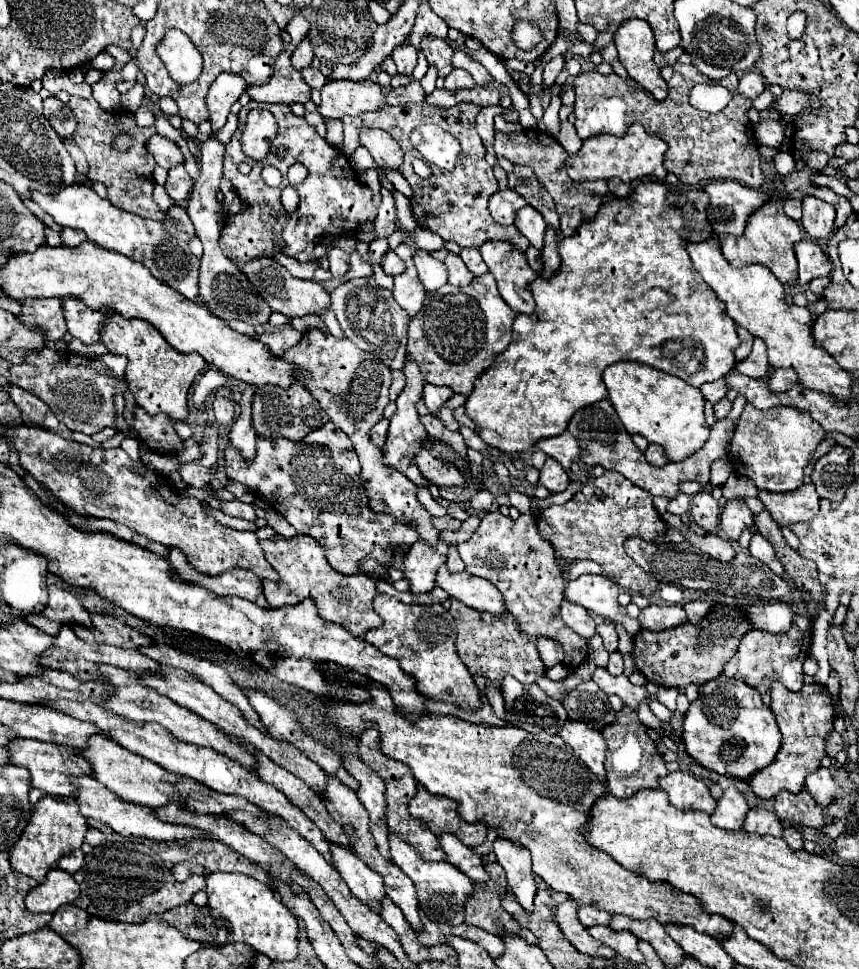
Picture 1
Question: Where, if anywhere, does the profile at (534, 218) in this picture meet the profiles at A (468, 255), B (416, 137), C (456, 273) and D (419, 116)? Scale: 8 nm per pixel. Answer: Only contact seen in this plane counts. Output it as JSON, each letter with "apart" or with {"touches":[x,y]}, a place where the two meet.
{"A":"apart","B":"apart","C":"apart","D":{"touches":[522,234]}}

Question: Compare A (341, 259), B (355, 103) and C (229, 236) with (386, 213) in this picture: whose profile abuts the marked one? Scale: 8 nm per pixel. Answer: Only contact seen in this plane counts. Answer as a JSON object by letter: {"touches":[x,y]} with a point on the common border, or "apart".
{"A":"apart","B":"apart","C":{"touches":[376,214]}}

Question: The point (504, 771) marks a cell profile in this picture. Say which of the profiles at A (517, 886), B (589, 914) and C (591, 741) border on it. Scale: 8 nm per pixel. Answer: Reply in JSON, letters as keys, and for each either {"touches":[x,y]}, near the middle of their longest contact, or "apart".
{"A":{"touches":[523,847]},"B":{"touches":[597,907]},"C":{"touches":[581,760]}}

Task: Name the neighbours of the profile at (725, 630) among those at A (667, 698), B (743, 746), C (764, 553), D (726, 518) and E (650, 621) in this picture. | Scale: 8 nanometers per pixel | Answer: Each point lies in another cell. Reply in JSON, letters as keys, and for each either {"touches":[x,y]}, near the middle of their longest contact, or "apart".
{"A":{"touches":[669,687]},"B":{"touches":[709,680]},"C":"apart","D":"apart","E":{"touches":[663,629]}}

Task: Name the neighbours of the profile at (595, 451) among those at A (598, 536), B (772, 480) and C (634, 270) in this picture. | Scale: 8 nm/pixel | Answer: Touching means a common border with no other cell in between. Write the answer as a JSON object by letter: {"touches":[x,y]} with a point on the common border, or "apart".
{"A":{"touches":[630,481]},"B":{"touches":[734,428]},"C":{"touches":[584,407]}}

